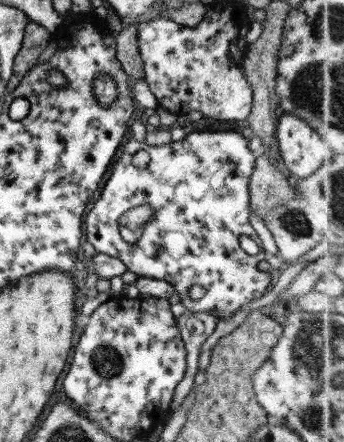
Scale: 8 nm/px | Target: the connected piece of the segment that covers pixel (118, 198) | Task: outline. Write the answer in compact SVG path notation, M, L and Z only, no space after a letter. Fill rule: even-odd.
M232 130L189 132L182 139L161 146L150 146L145 141L131 139L124 145L115 163L112 163L110 176L104 181L100 196L92 203L92 209L84 219L86 241L96 252L117 257L124 263L125 269L137 277L161 279L172 285L174 300L180 301L188 312L210 312L219 321L230 316L244 303L258 299L267 291L270 275L258 267L258 263L268 255L260 247L260 240L248 222L248 177L252 173L255 158L246 146L247 141L240 132ZM136 151L146 151L149 155L149 162L144 169L138 169L131 163ZM144 204L153 210L152 220L144 223L142 233L134 243L126 243L119 234L117 221L131 207ZM240 235L247 235L260 247L255 255L248 255L240 248ZM192 285L204 289L204 296L197 301L188 298L188 289Z

